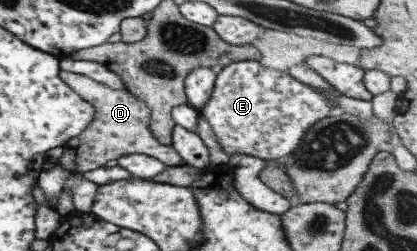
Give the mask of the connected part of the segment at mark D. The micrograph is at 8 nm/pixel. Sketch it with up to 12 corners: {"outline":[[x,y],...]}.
{"outline":[[59,70],[93,107],[92,121],[62,145],[61,167],[87,172],[129,153],[182,163],[149,130],[149,108],[126,89]]}

